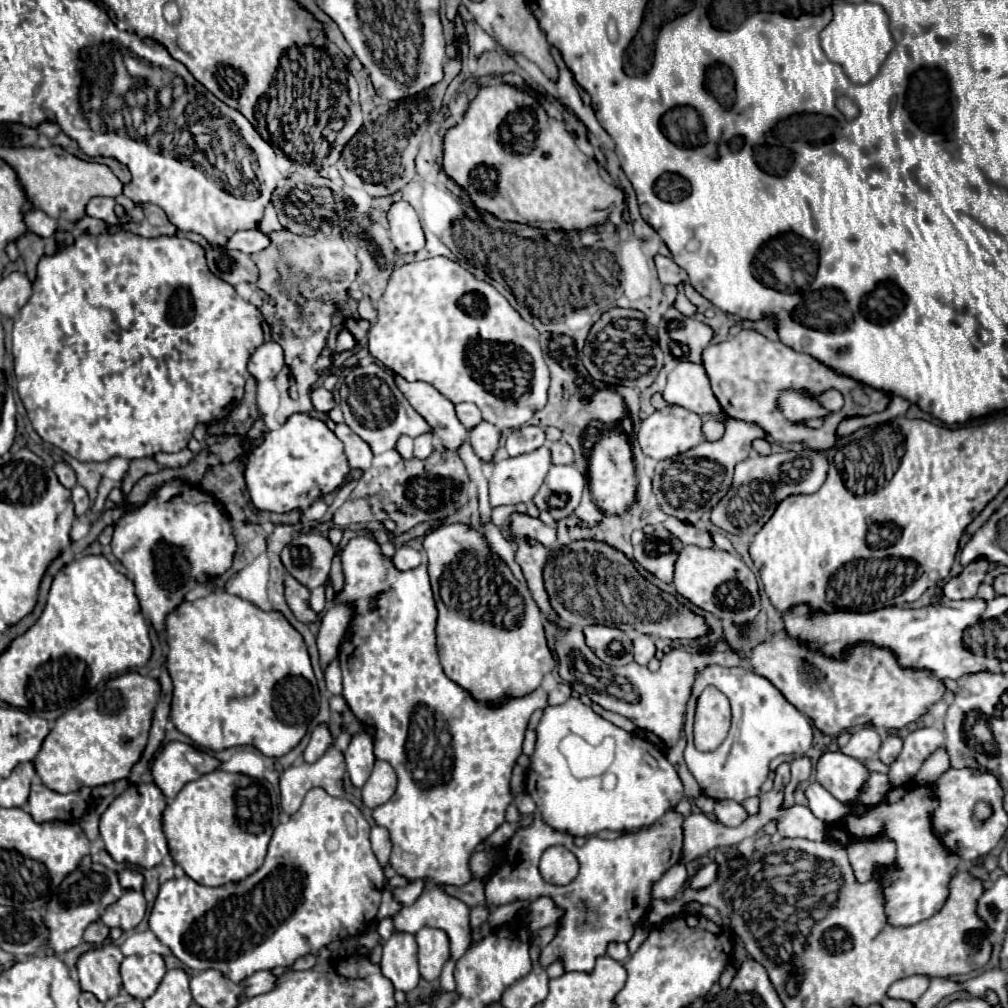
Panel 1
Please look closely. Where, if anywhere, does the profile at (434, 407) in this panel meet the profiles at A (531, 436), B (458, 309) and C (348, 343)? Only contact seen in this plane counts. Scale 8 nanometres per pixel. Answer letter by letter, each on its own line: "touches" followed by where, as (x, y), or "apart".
A: apart
B: touches (426, 382)
C: apart

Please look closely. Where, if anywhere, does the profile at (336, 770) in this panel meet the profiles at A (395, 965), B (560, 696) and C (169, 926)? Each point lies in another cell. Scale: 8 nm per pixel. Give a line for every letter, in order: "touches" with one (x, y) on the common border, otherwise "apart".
A: apart
B: apart
C: touches (308, 791)

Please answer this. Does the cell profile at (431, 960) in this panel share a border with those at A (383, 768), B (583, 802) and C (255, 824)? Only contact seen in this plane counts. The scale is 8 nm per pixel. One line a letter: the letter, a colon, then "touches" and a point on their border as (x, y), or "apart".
A: apart
B: apart
C: apart

